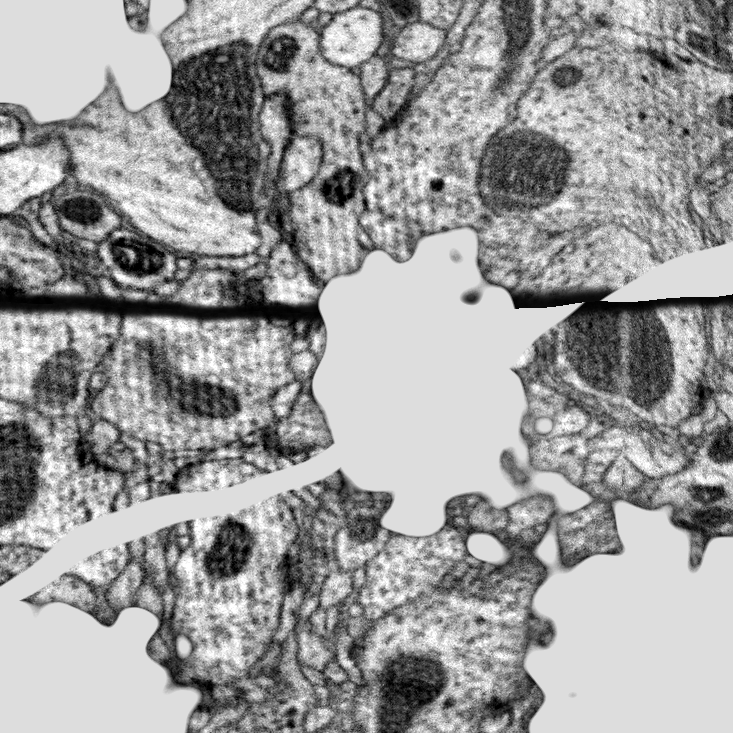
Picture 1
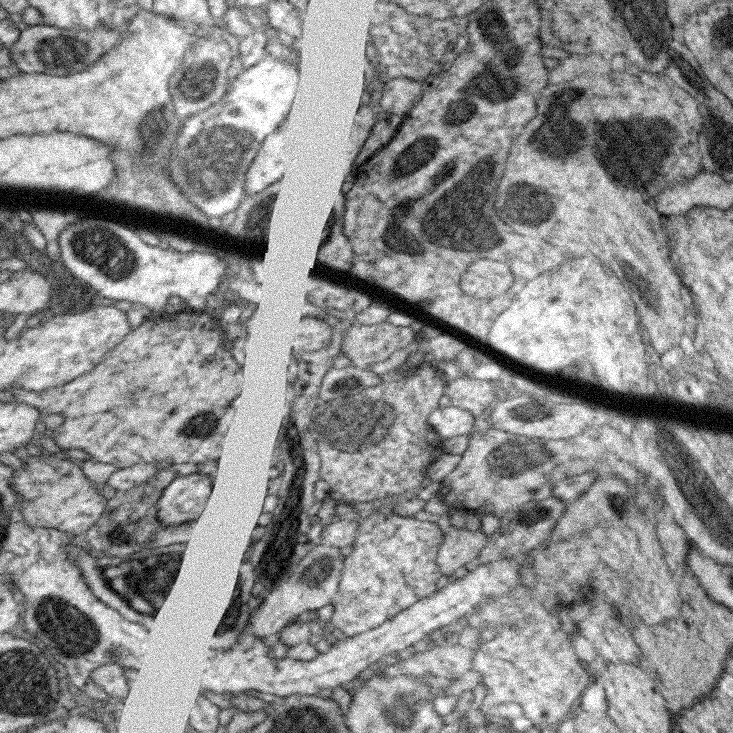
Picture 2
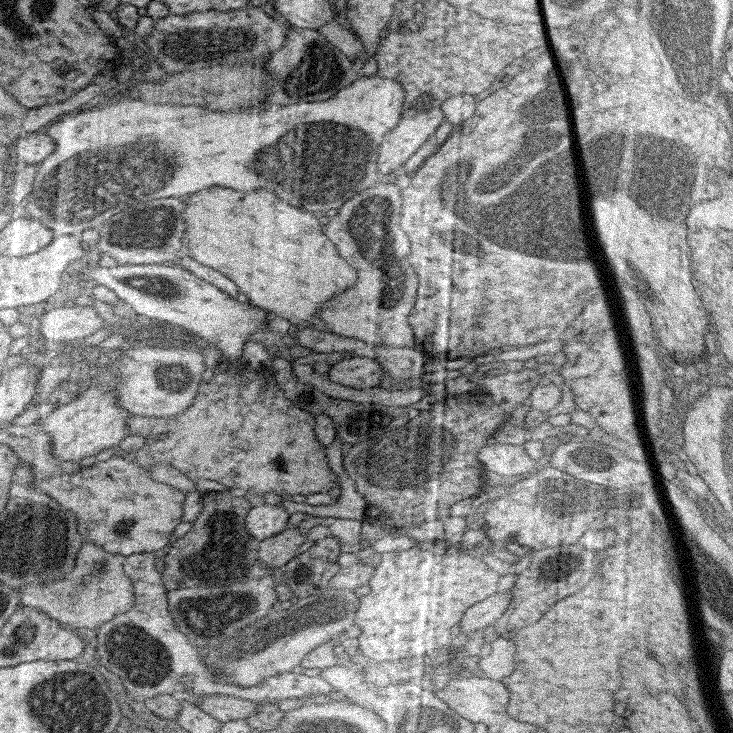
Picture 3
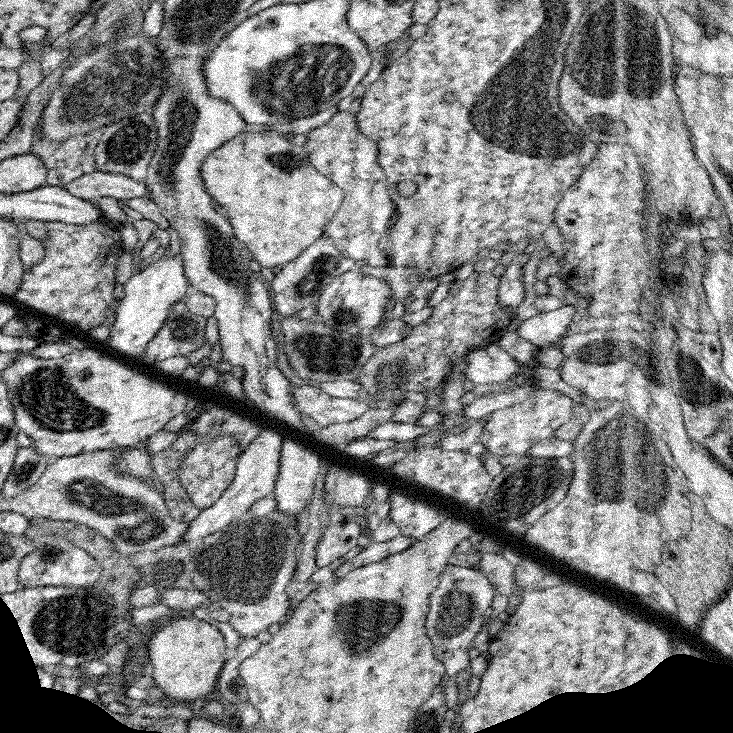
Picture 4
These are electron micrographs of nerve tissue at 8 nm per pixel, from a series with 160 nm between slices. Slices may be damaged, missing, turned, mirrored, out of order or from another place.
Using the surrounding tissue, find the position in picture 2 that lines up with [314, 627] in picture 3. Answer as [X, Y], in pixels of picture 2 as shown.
[289, 605]

